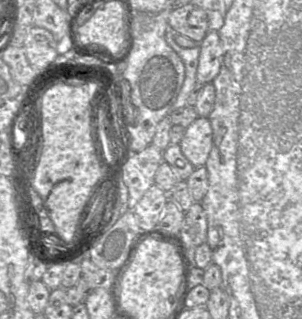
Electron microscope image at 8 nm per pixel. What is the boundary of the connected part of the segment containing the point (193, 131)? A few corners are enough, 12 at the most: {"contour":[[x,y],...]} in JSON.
{"contour":[[197,119],[184,131],[179,147],[193,167],[210,153],[210,121]]}

